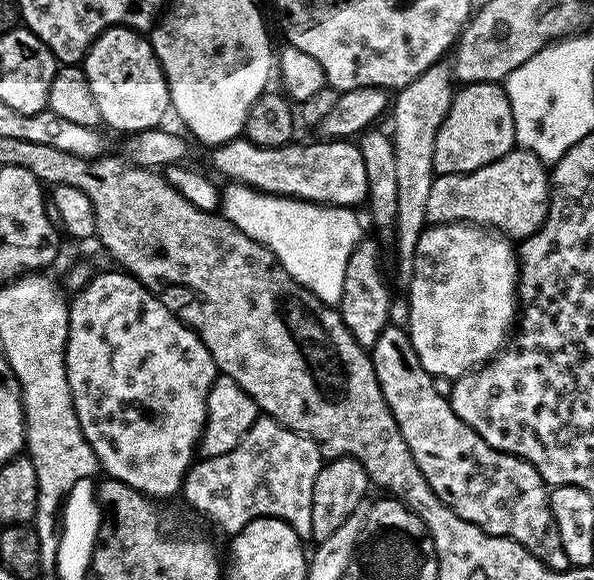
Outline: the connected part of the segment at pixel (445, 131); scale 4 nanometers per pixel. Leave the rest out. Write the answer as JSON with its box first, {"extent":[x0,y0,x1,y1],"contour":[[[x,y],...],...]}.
{"extent":[434,81,517,174],"contour":[[[491,81],[477,85],[464,85],[455,90],[452,106],[438,127],[438,139],[434,141],[434,167],[437,174],[469,173],[486,167],[502,155],[517,148],[514,131],[514,115],[504,86]]]}

